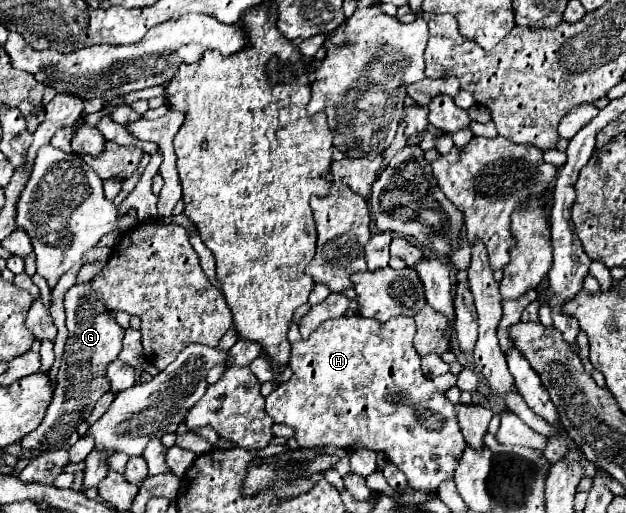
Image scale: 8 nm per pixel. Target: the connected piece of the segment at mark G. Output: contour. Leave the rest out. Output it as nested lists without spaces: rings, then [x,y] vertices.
[[[88,283],[74,285],[68,289],[64,297],[64,309],[70,337],[66,341],[62,363],[58,369],[58,385],[40,427],[20,441],[22,447],[36,453],[58,447],[78,429],[82,421],[88,419],[88,415],[94,409],[94,403],[110,389],[106,369],[122,351],[124,329],[112,317],[108,317],[108,309],[100,305],[100,301],[96,301],[94,293],[88,291]]]

